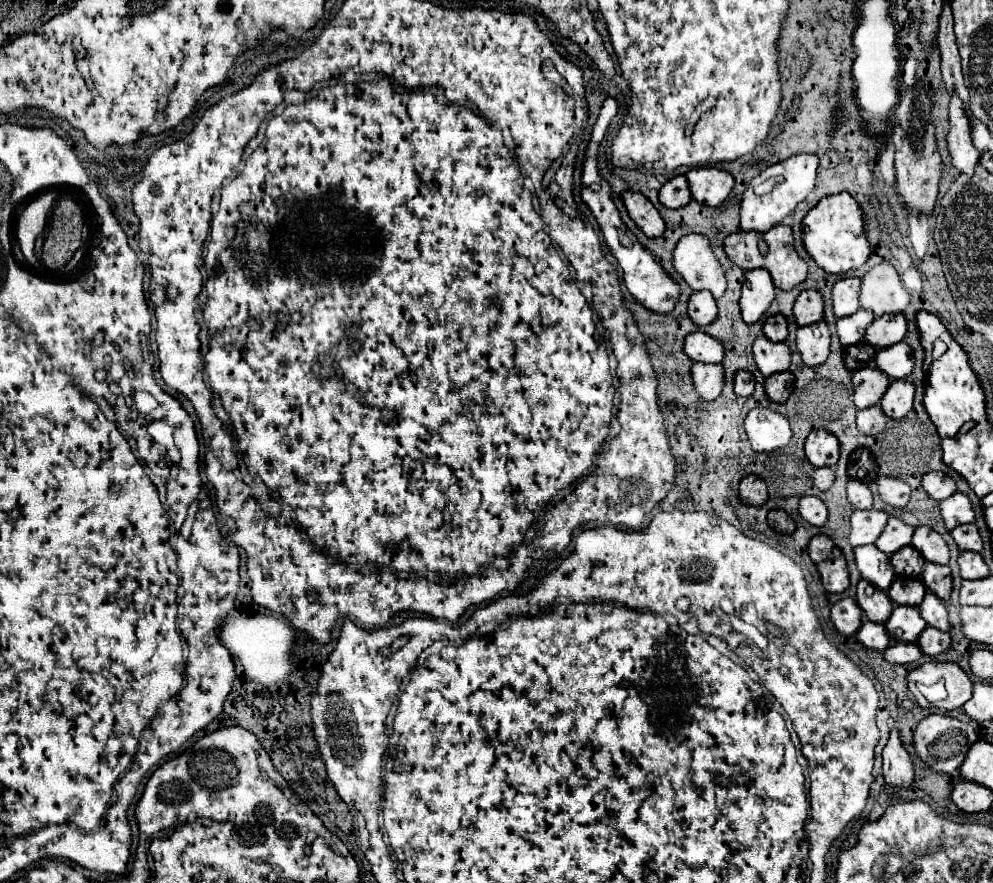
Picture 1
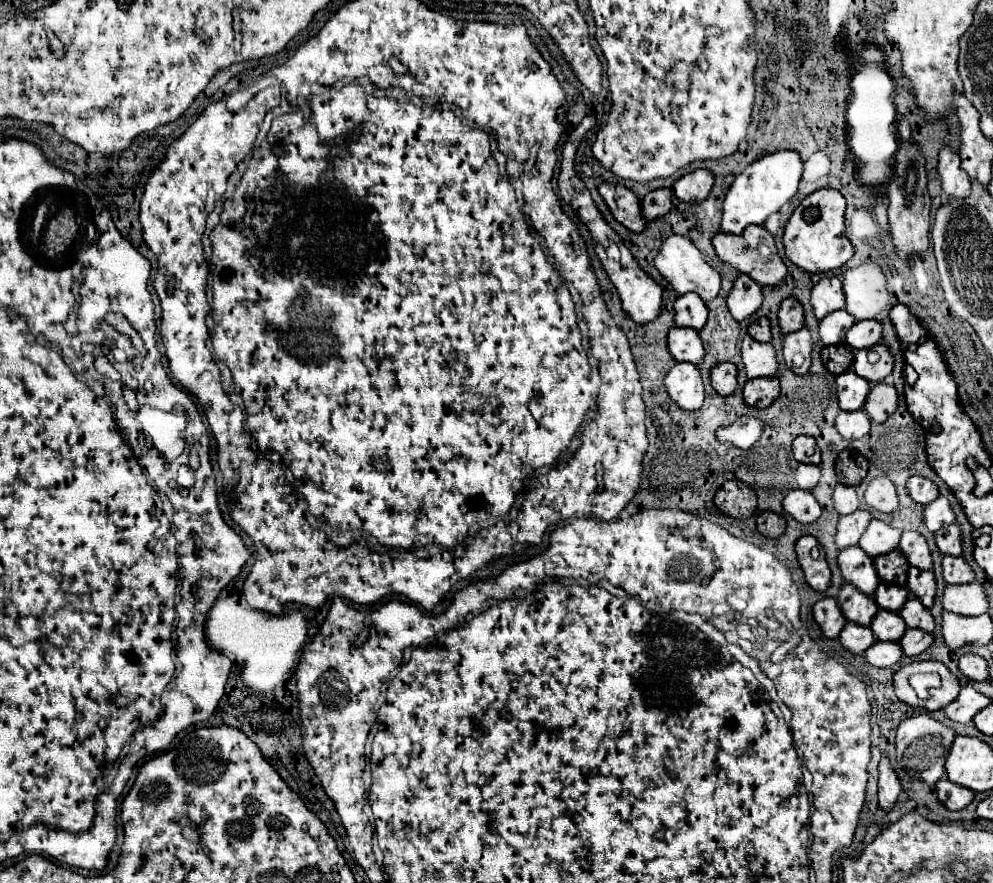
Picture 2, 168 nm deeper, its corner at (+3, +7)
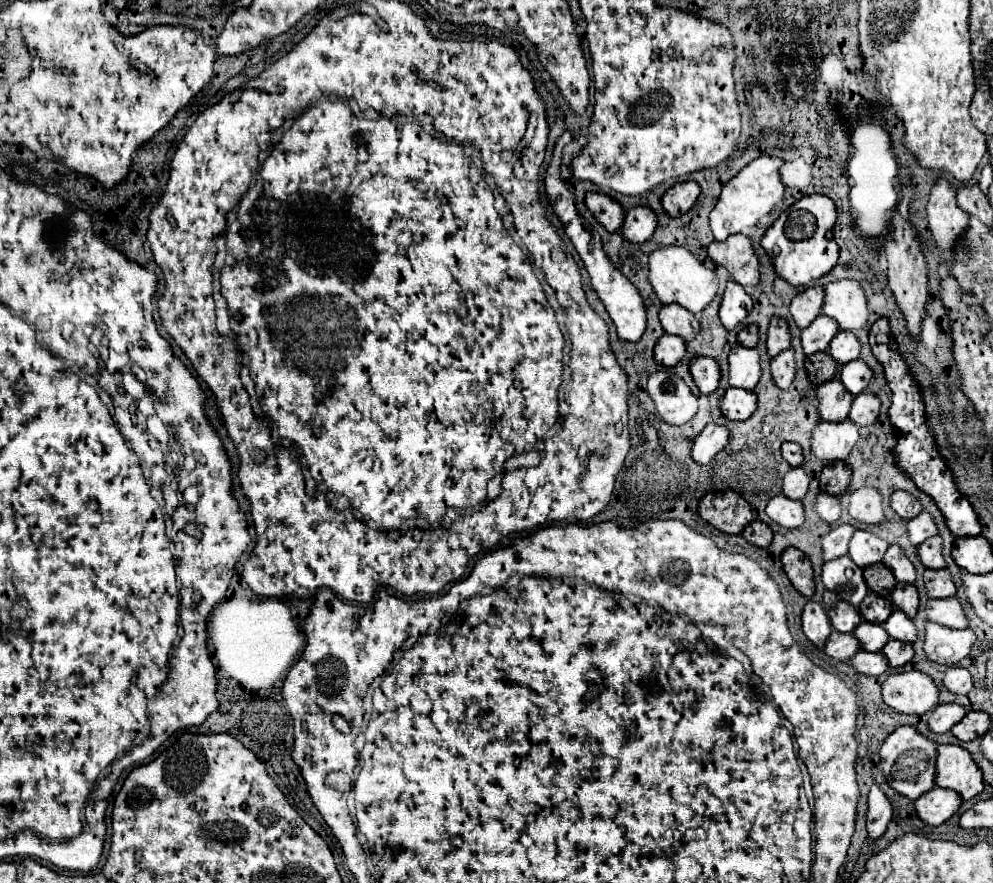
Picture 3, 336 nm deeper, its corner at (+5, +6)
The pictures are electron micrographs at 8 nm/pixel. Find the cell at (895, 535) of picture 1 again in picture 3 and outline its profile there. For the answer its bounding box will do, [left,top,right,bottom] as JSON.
[849,530,889,568]

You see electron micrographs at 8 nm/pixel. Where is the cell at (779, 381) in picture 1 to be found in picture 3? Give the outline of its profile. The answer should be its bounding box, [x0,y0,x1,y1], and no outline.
[721,388,757,420]

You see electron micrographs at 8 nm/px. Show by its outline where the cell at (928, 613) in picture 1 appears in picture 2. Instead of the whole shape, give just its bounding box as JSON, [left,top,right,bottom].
[899,597,935,633]

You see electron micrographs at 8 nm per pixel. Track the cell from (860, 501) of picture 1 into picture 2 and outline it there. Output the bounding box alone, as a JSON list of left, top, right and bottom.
[833,483,859,515]

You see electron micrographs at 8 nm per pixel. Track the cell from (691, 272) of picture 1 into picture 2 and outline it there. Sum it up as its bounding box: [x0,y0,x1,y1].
[655,235,721,303]

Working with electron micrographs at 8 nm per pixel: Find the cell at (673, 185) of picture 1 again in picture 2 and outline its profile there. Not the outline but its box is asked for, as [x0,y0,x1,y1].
[641,189,671,221]

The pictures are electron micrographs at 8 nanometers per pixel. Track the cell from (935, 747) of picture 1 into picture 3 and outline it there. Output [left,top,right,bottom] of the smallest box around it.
[881,726,937,800]

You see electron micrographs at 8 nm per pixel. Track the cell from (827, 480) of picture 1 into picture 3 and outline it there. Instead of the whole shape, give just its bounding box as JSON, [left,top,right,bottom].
[783,468,809,500]

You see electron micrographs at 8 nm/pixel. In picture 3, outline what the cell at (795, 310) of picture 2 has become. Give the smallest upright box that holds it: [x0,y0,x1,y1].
[767,318,791,358]

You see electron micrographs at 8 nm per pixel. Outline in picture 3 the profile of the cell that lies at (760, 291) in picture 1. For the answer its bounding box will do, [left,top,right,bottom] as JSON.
[719,280,753,330]

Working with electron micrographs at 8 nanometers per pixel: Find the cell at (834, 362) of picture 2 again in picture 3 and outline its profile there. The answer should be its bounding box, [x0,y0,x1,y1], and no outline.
[805,352,839,386]

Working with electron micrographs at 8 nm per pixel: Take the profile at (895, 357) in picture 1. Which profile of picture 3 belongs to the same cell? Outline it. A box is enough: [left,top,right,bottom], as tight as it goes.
[839,360,873,394]

